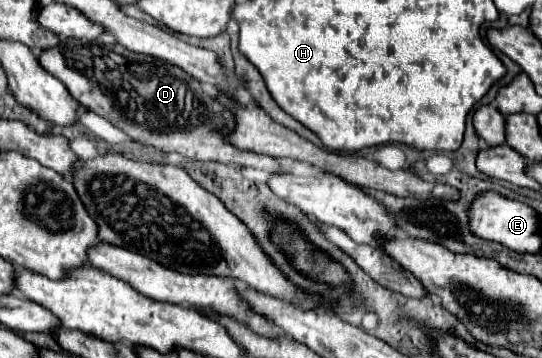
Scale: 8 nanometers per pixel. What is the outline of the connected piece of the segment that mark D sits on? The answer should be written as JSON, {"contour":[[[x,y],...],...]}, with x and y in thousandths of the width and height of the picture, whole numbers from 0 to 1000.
{"contour":[[[113,109],[105,131],[76,148],[72,170],[120,232],[138,282],[205,338],[253,399],[279,405],[304,427],[323,422],[363,450],[434,455],[493,483],[522,483],[511,444],[419,399],[419,377],[434,360],[430,310],[400,277],[386,237],[367,232],[334,187],[245,148],[220,120],[168,120],[161,109]]]}

